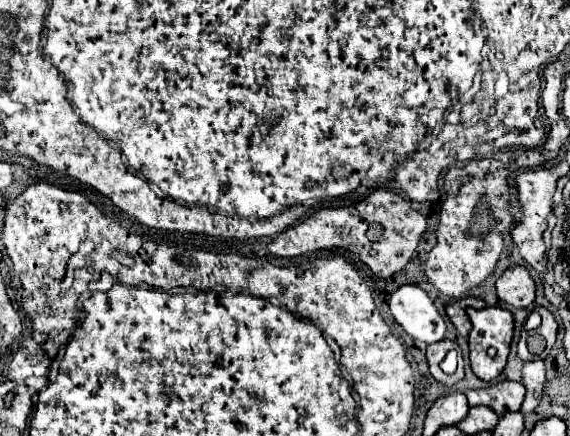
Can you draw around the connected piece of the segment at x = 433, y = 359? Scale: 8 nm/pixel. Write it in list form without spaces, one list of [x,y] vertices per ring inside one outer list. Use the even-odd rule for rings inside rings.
[[[443,339],[443,341],[427,347],[429,371],[431,371],[431,375],[433,375],[439,383],[443,383],[443,385],[455,385],[455,383],[459,383],[459,381],[463,379],[463,371],[461,371],[461,369],[455,371],[453,375],[445,375],[445,373],[441,371],[441,367],[439,367],[439,363],[445,359],[447,351],[451,351],[451,349],[459,349],[459,345],[457,345],[455,341],[449,341],[449,339]]]

